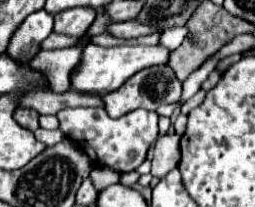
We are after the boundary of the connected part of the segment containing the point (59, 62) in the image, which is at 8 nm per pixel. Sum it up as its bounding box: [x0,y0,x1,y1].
[30,38,90,93]

